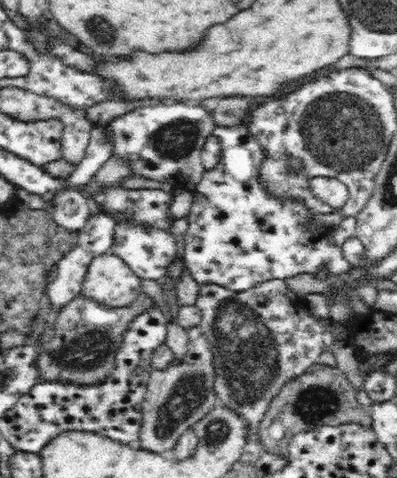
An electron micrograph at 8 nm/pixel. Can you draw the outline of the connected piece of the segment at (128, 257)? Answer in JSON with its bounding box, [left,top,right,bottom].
[111,222,176,281]

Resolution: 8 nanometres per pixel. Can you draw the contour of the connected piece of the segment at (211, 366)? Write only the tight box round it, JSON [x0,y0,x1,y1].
[137,325,220,453]

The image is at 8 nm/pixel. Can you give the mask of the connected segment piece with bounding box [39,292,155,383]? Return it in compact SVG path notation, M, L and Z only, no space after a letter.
M142 292L128 306L110 307L84 295L66 302L59 310L55 322L55 336L52 342L43 346L40 353L39 370L46 381L70 379L76 383L96 383L104 379L115 362L118 346L134 316L140 316L152 308L155 302Z

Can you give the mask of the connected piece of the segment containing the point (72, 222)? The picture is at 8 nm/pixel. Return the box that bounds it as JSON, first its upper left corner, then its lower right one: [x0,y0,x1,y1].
[50,191,88,234]

